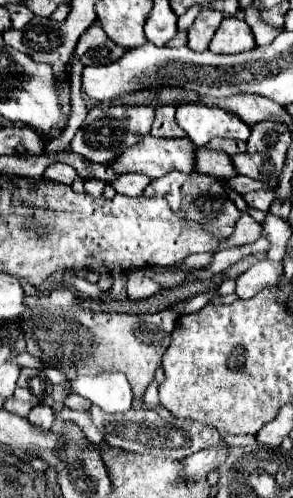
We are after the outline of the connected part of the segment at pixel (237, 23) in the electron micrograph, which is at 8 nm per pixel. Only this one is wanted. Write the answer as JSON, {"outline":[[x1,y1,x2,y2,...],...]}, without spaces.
{"outline":[[227,17,221,21,215,37,209,43,213,53,243,53,255,47,251,27,237,17]]}

